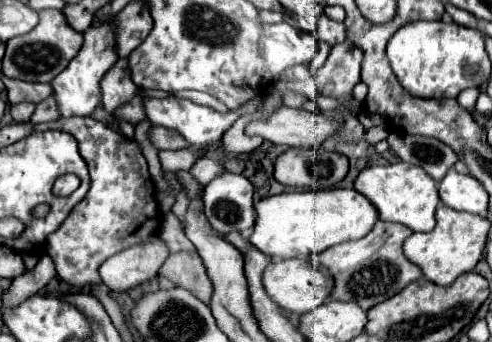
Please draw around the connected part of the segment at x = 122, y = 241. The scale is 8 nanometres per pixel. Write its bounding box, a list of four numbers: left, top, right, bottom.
[34,117,162,287]

